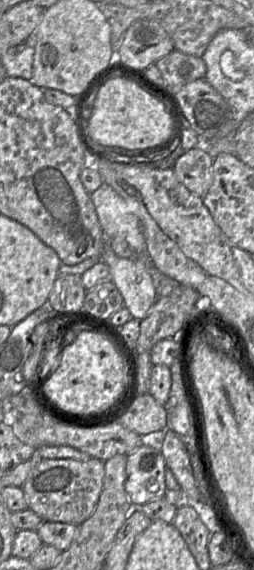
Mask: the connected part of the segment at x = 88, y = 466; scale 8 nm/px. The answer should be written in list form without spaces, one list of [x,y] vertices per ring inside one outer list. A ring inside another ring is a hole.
[[[91,458],[88,461],[74,459],[37,459],[37,464],[21,486],[28,508],[43,521],[81,525],[94,512],[99,501],[105,476],[105,461]]]

